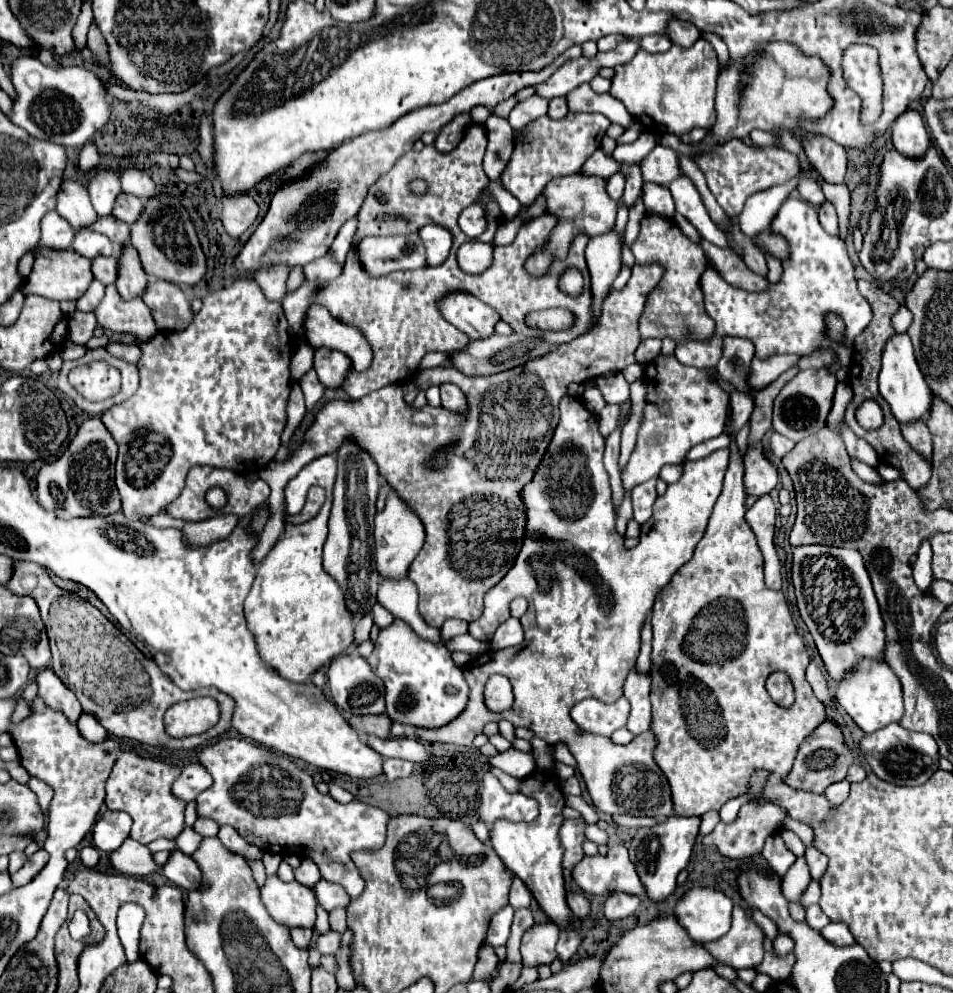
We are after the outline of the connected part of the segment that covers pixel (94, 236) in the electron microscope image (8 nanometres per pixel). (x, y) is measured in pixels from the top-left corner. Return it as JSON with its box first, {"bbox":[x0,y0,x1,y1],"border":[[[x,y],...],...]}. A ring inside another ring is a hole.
{"bbox":[71,229,113,259],"border":[[[93,229],[75,231],[75,239],[73,239],[71,247],[87,259],[95,259],[99,255],[113,255],[111,241],[105,235],[95,233]]]}

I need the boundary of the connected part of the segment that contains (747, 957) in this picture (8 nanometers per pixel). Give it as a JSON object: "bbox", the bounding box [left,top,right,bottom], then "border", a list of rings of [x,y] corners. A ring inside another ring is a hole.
{"bbox":[705,907,765,969],"border":[[[735,907],[731,931],[713,943],[707,943],[705,949],[709,949],[709,953],[723,965],[731,965],[735,969],[757,967],[765,955],[763,939],[765,933],[757,921],[747,917],[743,907]]]}

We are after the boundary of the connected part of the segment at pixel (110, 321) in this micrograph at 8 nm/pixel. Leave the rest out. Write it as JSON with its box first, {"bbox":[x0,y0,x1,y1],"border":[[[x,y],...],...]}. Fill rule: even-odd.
{"bbox":[97,285,159,339],"border":[[[107,285],[105,297],[97,307],[97,325],[113,333],[131,333],[137,339],[147,339],[159,333],[157,323],[151,317],[149,307],[141,297],[129,301],[121,299],[115,285]]]}

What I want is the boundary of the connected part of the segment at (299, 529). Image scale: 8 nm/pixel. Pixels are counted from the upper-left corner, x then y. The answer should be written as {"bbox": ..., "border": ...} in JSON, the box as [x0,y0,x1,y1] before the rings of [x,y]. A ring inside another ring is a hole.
{"bbox":[245,455,353,683],"border":[[[323,455],[309,465],[305,465],[295,479],[291,479],[285,485],[285,509],[289,515],[297,515],[303,509],[303,501],[307,497],[309,487],[319,485],[327,491],[327,499],[311,521],[298,525],[285,525],[285,533],[279,537],[275,547],[269,551],[269,555],[261,561],[257,567],[257,577],[255,583],[245,599],[245,621],[247,629],[253,633],[257,651],[261,659],[277,669],[277,673],[293,683],[307,683],[309,677],[319,671],[323,665],[327,665],[331,659],[337,655],[343,655],[345,649],[353,643],[353,621],[349,611],[345,609],[345,601],[341,595],[341,589],[333,577],[329,577],[323,567],[321,567],[321,551],[327,539],[327,519],[329,519],[329,509],[333,501],[333,483],[337,475],[337,460],[335,455]]]}

